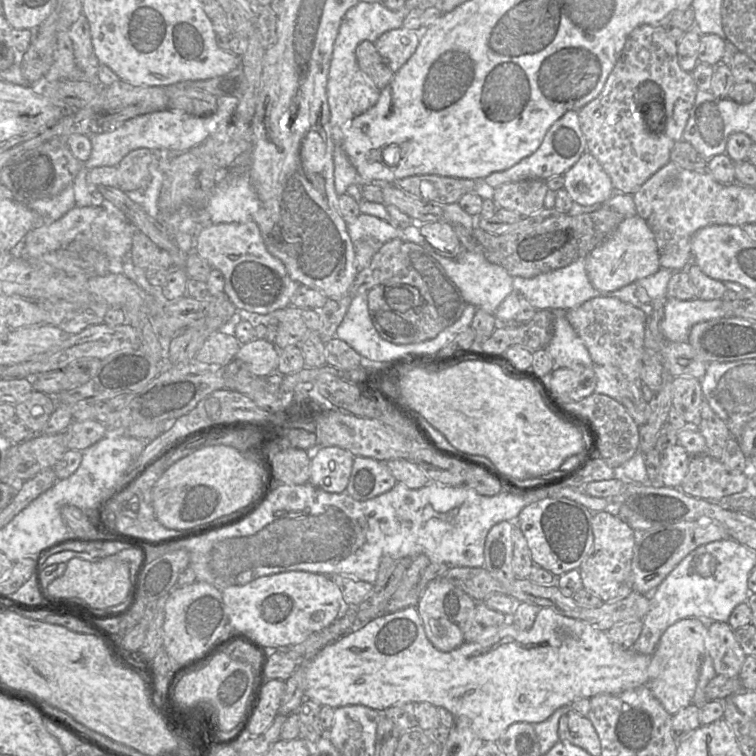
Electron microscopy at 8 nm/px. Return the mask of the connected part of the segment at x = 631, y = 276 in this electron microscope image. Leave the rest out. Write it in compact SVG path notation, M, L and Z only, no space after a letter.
M638 215L625 217L618 227L585 258L590 284L599 291L611 292L656 273L661 268L654 234Z

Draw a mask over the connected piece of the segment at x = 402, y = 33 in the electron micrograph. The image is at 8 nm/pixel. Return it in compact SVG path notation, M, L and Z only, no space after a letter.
M403 27L382 34L374 45L384 62L396 73L415 53L422 32Z

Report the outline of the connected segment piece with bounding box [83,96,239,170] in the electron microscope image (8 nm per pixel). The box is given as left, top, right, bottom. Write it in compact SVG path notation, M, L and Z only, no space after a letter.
M232 96L218 97L217 110L208 117L197 117L181 110L164 108L129 119L112 131L90 133L86 136L91 141L92 150L89 159L83 163L84 167L90 170L100 166L118 166L129 152L139 148L167 150L172 153L190 150L205 142L222 120L230 118L238 101L238 98Z

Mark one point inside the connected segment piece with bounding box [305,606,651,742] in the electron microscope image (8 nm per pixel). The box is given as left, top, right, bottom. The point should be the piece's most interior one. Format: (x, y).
(509, 675)

